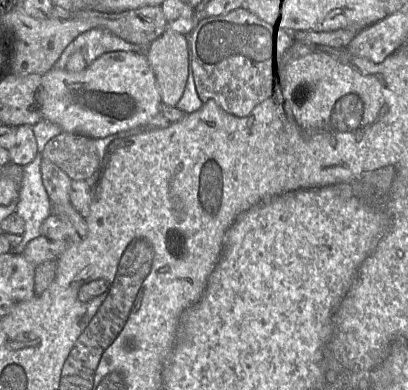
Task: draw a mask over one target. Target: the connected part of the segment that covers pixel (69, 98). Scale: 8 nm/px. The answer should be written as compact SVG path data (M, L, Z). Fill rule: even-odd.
M104 53L80 72L52 68L42 75L37 102L42 118L58 124L63 132L105 138L147 124L160 113L161 96L145 53Z

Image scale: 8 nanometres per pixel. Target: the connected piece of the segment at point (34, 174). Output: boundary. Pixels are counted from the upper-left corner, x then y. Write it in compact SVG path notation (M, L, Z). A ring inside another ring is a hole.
M37 152L34 160L23 167L16 213L24 220L25 230L20 244L10 251L14 254L22 254L27 244L41 235L42 223L51 214L52 202L42 182L41 161L42 154Z

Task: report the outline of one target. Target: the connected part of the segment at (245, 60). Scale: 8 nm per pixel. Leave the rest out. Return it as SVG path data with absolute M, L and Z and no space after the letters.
M244 6L232 10L227 14L210 16L200 20L199 23L190 32L188 46L188 53L190 54L190 62L193 70L193 78L196 86L196 91L200 100L202 102L206 102L209 99L212 99L227 113L230 113L237 117L248 116L255 106L271 97L280 85L287 66L289 49L291 46L293 46L294 42L298 41L298 39L296 39L295 32L296 31L278 28L265 22L264 20L260 19L258 16L250 12Z

